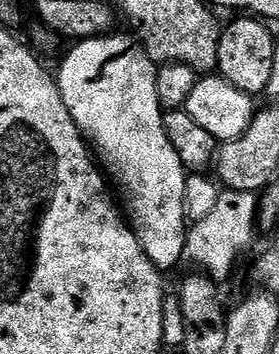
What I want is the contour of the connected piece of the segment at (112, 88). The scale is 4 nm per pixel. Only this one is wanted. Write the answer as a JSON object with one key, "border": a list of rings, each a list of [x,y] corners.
{"border":[[[117,33],[102,34],[100,38],[83,38],[70,45],[73,47],[66,52],[61,67],[55,70],[55,81],[63,102],[67,104],[67,112],[71,112],[71,118],[81,130],[81,137],[86,143],[92,144],[91,150],[96,161],[115,187],[127,221],[143,244],[143,250],[158,270],[168,272],[185,257],[187,219],[183,188],[187,171],[183,160],[179,160],[179,152],[175,152],[167,136],[159,92],[155,92],[157,66],[130,35],[129,39],[127,35]]]}

